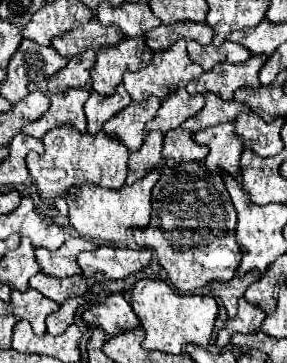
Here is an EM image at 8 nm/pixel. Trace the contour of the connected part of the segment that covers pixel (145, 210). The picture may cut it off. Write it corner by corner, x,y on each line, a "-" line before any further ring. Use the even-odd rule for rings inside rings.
152,171
144,181
138,181
136,185
122,187
120,191
102,189
98,185
86,185
80,189
74,189
68,195
68,219
72,227
80,233
84,239
100,239
100,241
124,241
130,233
130,229
146,229
152,212
152,187
156,185
160,173

